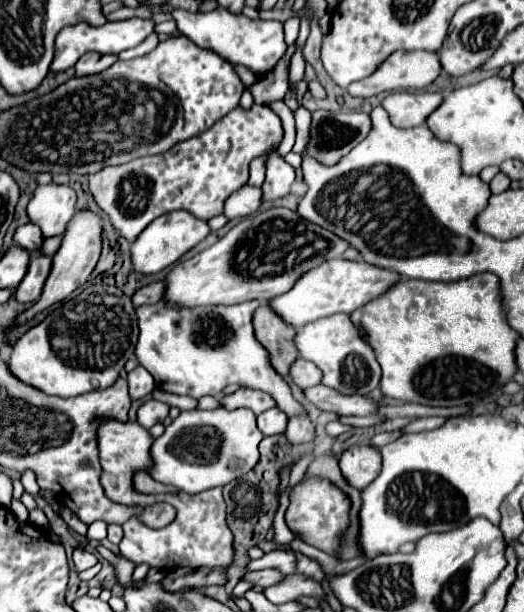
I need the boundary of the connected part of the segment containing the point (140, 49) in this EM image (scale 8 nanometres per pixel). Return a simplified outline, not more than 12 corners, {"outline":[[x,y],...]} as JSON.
{"outline":[[156,33],[148,35],[140,45],[122,51],[120,59],[134,59],[150,53],[158,45]]}

